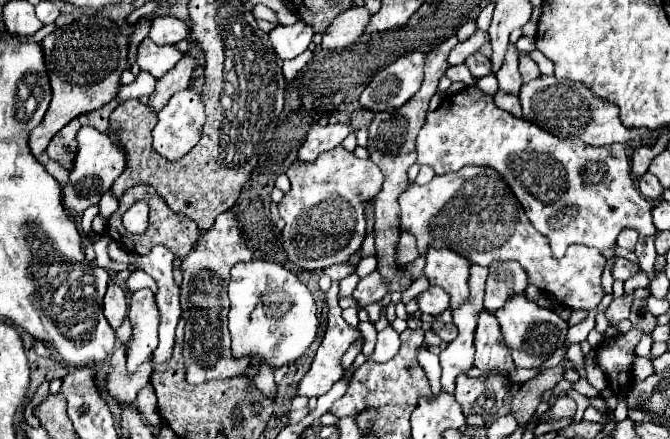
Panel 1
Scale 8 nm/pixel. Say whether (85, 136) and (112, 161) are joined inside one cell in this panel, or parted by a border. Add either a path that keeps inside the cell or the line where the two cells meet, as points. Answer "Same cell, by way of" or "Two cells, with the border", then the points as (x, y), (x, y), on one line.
Same cell, by way of (98, 160)

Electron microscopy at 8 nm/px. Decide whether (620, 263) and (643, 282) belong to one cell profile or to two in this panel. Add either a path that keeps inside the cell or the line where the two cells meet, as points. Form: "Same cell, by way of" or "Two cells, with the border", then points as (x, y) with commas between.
Two cells, with the border (624, 283), (625, 280), (628, 280), (631, 276), (634, 276), (639, 271)

